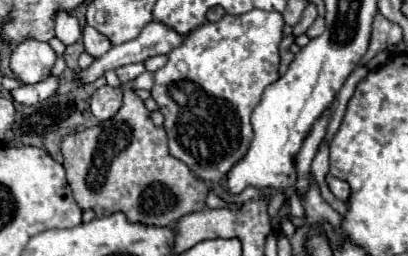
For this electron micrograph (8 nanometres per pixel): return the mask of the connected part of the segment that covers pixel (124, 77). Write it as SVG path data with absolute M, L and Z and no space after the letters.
M132 63L132 65L126 65L126 67L118 67L116 75L118 75L118 79L124 83L124 81L130 81L130 79L138 77L138 75L144 73L144 71L146 71L146 69L144 69L144 63Z

